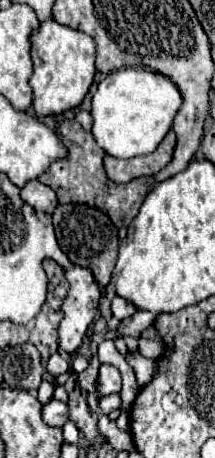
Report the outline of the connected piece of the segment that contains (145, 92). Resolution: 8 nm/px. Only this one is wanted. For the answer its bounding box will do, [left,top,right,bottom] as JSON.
[93,68,181,158]

